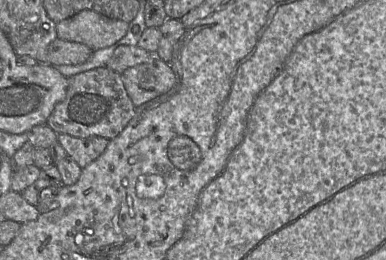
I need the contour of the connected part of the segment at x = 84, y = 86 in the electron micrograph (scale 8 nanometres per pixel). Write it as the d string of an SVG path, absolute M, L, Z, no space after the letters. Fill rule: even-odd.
M99 67L68 78L66 96L63 101L56 104L46 125L57 134L68 134L77 138L99 136L110 140L128 125L135 109L121 74L108 67Z

